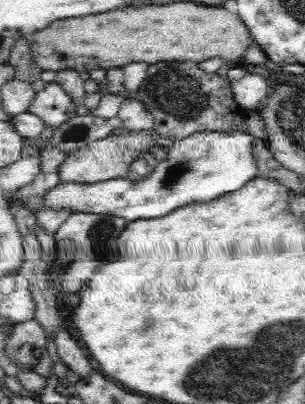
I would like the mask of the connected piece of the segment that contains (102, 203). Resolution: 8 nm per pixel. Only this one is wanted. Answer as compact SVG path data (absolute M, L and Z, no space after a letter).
M204 130L193 133L190 137L173 141L168 152L168 158L158 162L156 167L142 179L122 177L93 184L59 182L43 197L41 207L106 214L122 217L130 222L161 218L182 206L192 205L194 202L212 201L216 197L232 193L257 174L252 153L252 136L240 130L231 132Z

